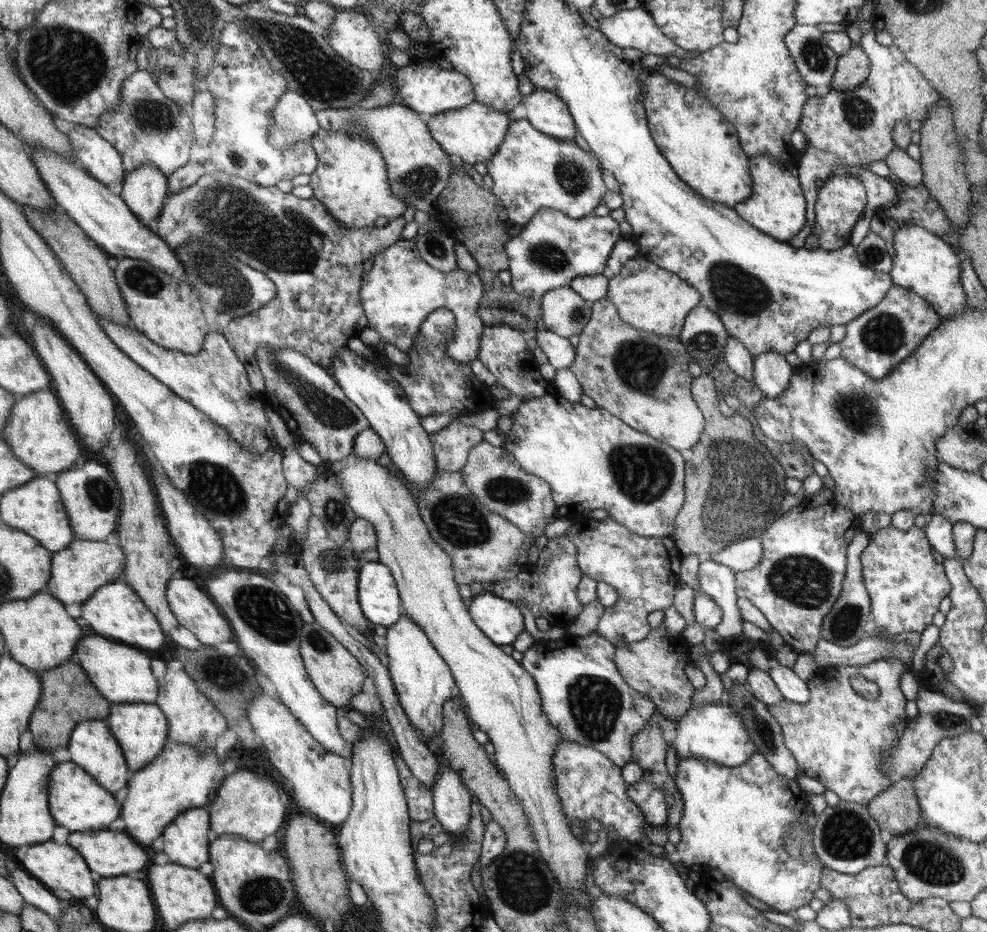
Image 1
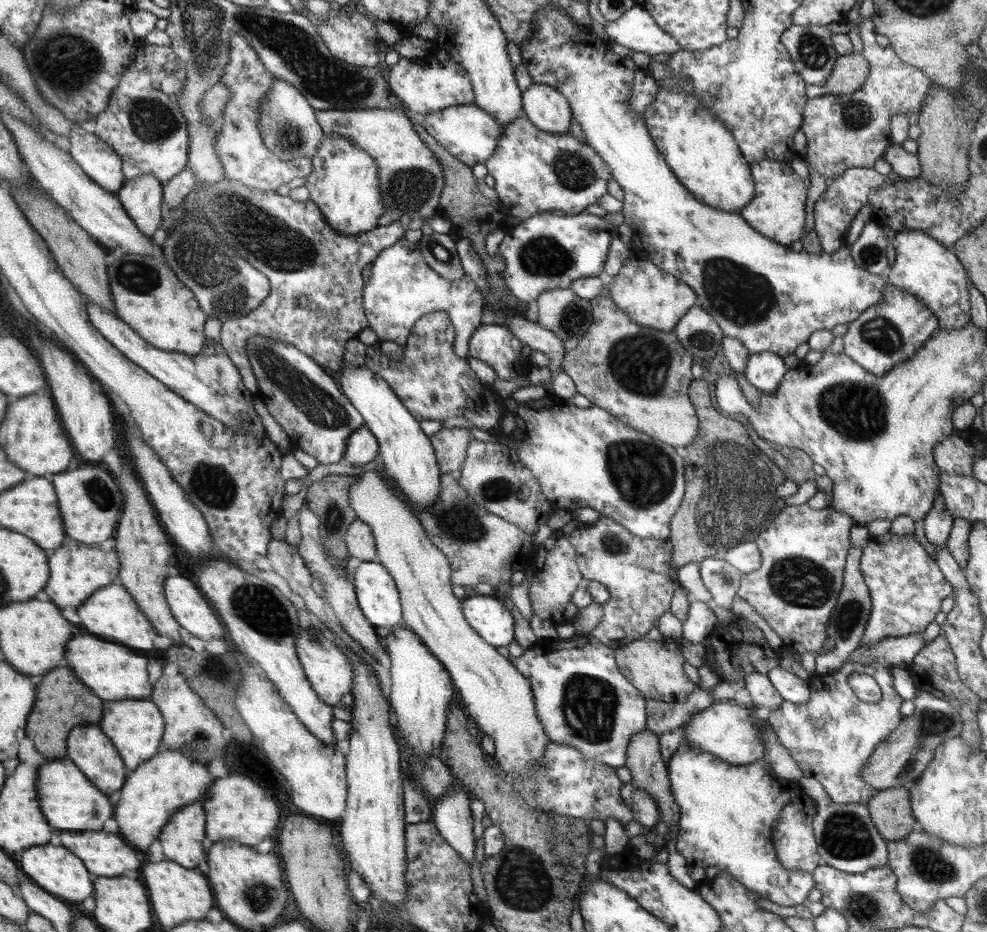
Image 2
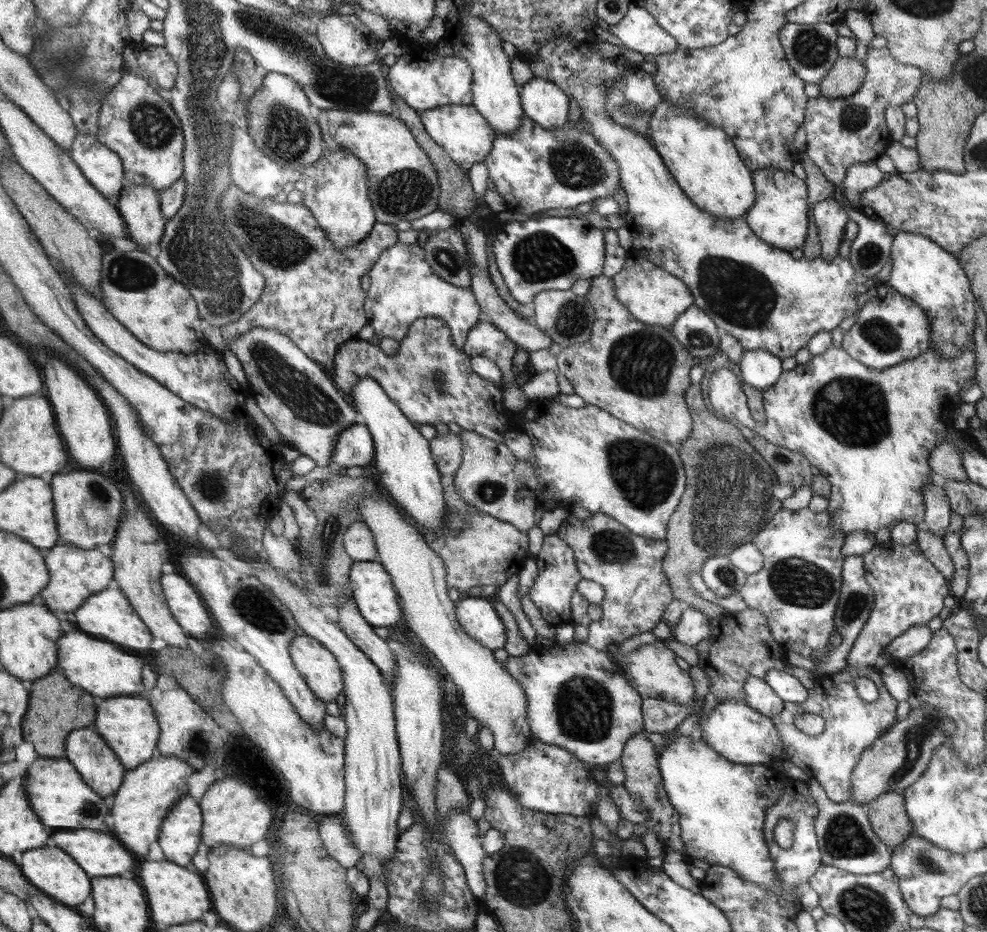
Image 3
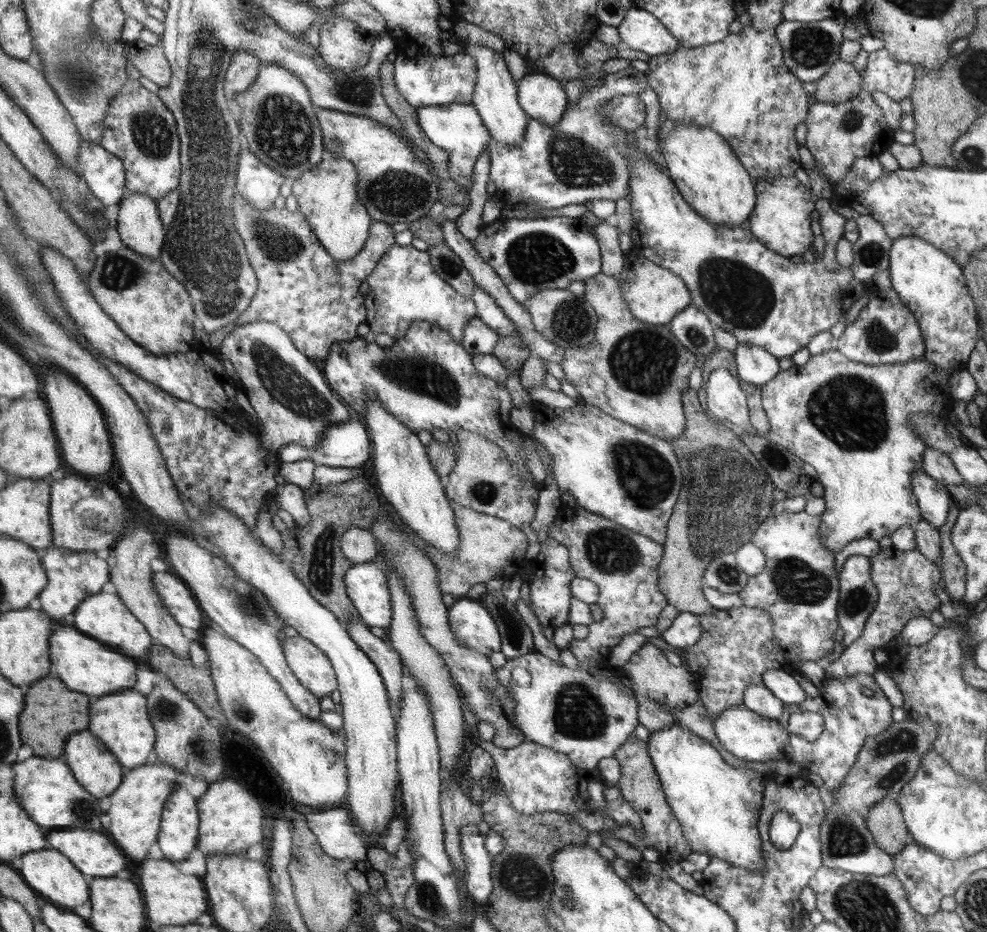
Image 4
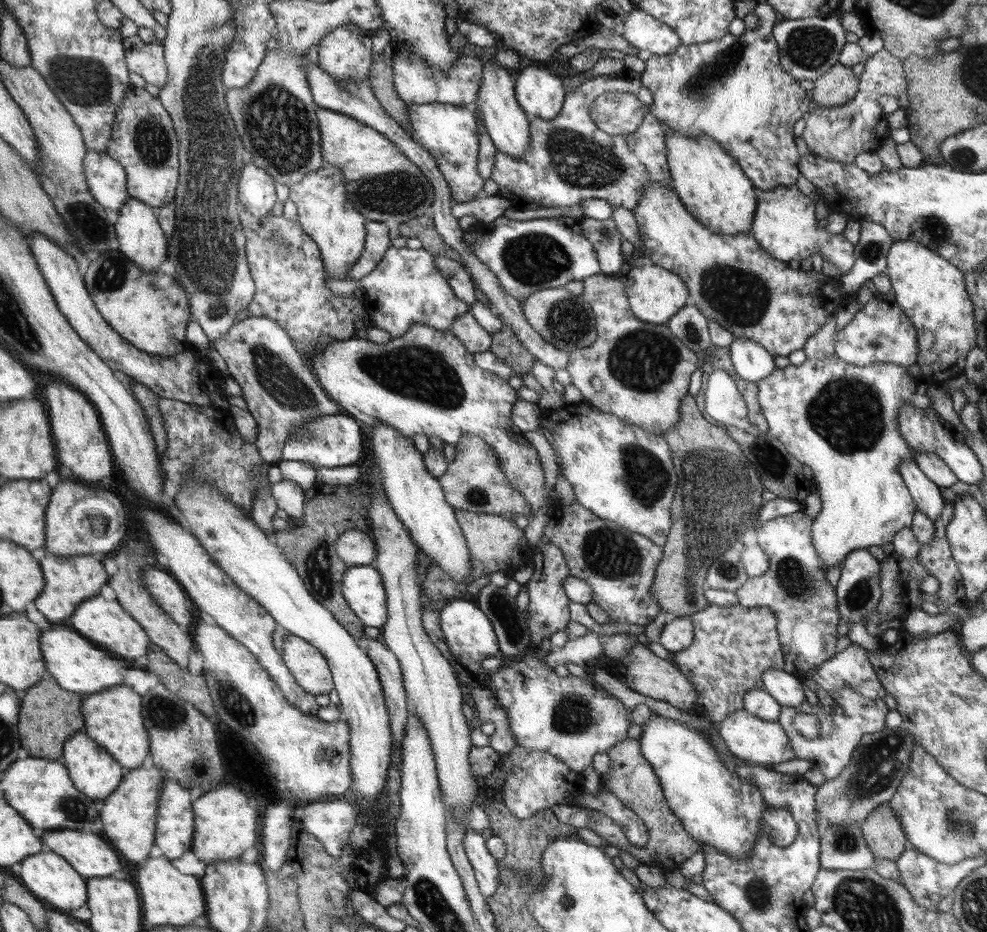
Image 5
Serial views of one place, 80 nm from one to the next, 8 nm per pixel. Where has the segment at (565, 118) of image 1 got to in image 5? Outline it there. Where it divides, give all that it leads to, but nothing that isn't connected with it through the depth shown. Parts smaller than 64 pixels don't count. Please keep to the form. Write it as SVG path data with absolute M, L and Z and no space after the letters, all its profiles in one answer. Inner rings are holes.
M525 62L514 74L516 100L528 116L556 118L563 108L567 90L562 78L546 63Z

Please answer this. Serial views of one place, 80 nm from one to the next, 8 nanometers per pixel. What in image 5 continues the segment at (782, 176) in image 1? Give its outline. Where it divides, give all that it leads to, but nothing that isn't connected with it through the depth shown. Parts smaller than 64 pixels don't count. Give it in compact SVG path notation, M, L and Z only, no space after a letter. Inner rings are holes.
M777 186L772 190L758 190L758 210L750 232L763 249L776 260L802 261L811 258L817 250L821 250L824 261L834 264L839 275L851 271L855 264L855 245L850 243L844 235L832 234L827 230L818 228L814 216L814 202L798 189L797 186Z

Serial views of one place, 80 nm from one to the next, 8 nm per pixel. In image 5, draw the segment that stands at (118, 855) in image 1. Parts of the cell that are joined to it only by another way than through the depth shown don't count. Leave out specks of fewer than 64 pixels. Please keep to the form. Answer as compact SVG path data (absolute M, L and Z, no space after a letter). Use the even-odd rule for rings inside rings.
M56 830L39 832L39 835L52 852L63 856L86 879L112 876L120 870L118 852L114 852L98 834Z

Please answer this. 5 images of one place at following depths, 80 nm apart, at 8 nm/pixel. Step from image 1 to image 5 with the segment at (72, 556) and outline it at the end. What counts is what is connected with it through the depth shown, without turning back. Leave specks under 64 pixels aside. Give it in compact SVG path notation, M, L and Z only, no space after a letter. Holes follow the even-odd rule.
M47 553L44 558L40 558L40 565L43 566L44 580L47 580L47 586L36 600L36 608L48 622L52 624L62 624L68 616L72 616L80 603L88 598L98 596L102 584L106 584L106 572L102 562L98 562L92 556L59 557Z

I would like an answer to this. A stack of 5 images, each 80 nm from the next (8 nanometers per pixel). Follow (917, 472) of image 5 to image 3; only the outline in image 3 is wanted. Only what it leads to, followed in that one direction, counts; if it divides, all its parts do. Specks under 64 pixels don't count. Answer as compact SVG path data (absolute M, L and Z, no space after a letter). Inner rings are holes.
M941 482L926 483L924 485L924 509L923 525L934 536L943 538L950 526L951 504L948 502L947 493L941 487Z

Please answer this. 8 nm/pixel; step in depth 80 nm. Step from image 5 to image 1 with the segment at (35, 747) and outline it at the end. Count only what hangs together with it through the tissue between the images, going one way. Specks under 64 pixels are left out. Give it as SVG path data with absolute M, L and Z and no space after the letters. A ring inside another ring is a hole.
M75 660L51 670L44 670L42 687L42 696L28 728L33 734L33 743L41 750L52 753L56 748L66 746L69 743L68 738L71 738L70 732L75 730L79 723L86 720L106 720L110 714L112 702L96 690L88 675Z

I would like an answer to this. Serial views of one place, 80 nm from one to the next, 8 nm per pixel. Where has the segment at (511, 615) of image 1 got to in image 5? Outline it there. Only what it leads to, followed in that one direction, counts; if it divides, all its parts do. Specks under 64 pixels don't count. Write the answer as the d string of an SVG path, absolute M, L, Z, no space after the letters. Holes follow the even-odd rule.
M465 597L449 600L442 610L439 610L440 629L443 630L444 641L447 642L451 656L461 660L484 660L491 656L501 658L499 640L495 628L487 613L474 602L473 598Z

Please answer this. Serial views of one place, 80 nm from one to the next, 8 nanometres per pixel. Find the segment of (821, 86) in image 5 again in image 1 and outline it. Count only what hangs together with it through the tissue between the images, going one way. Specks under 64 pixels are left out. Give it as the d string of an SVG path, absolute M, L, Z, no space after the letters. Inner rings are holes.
M852 44L852 49L844 55L839 55L835 78L830 89L838 91L854 90L866 82L871 73L871 61L858 44Z

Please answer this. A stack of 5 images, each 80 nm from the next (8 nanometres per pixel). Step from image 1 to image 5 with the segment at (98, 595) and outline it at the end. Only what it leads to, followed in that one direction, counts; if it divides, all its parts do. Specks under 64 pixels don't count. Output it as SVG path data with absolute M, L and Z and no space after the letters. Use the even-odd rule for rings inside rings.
M102 595L80 603L78 610L72 615L72 628L80 636L88 638L97 647L111 653L118 660L133 662L136 658L147 654L151 644L148 634L139 621L127 612L116 599L106 601Z

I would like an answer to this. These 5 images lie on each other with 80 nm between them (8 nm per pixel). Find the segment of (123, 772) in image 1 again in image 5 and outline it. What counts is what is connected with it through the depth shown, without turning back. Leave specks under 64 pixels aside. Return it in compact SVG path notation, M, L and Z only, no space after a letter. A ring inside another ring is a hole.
M78 732L63 746L62 761L75 783L75 787L92 800L104 802L107 796L114 794L118 786L123 782L123 765L106 752L96 741L92 740L85 732Z

